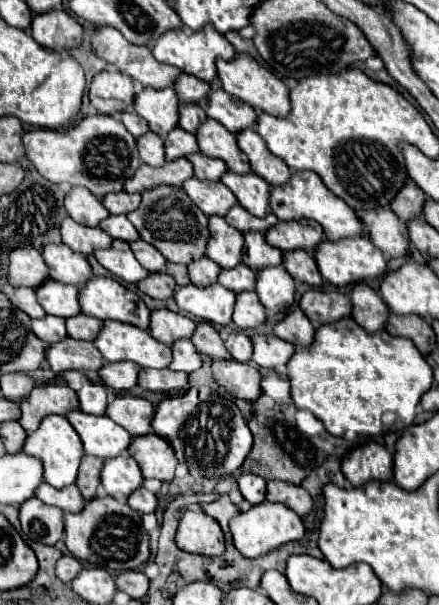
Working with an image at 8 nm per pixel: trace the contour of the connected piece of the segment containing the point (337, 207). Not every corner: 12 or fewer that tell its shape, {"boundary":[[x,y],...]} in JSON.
{"boundary":[[316,172],[274,186],[278,220],[316,220],[330,242],[368,236]]}

